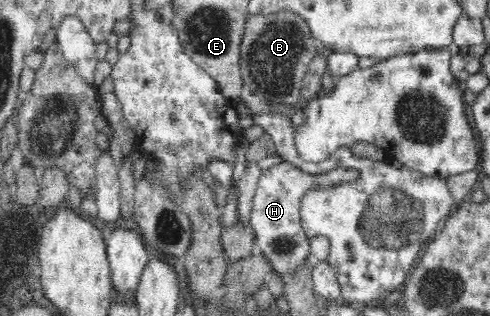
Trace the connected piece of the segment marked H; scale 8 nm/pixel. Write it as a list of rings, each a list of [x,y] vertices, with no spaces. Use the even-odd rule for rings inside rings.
[[[285,161],[262,170],[253,200],[250,226],[254,233],[254,251],[267,259],[271,265],[271,272],[275,271],[285,281],[291,279],[301,268],[307,267],[310,236],[304,232],[300,214],[300,201],[305,191],[309,187],[319,187],[323,183],[325,187],[329,187],[341,181],[354,181],[356,178],[357,170],[351,168],[333,168],[324,176],[309,176]]]

